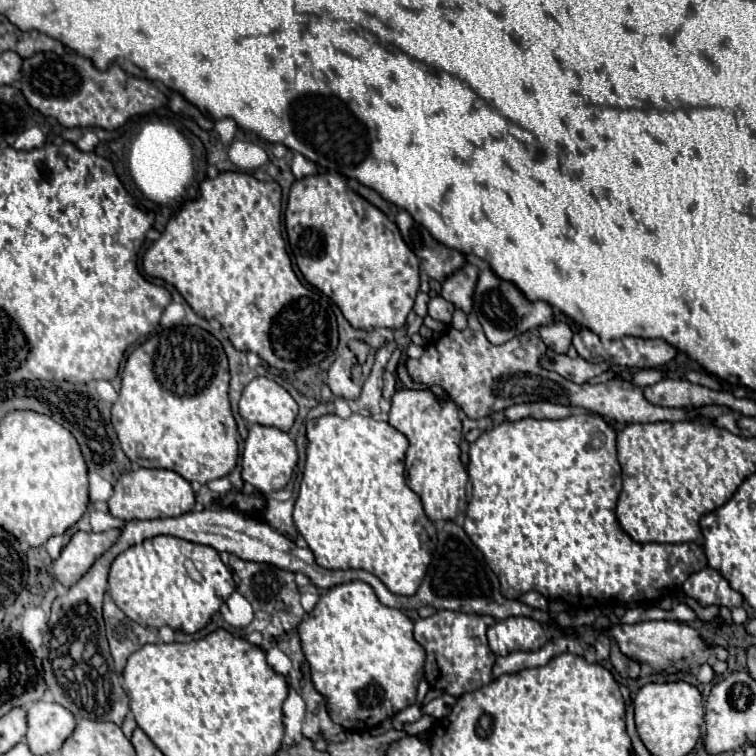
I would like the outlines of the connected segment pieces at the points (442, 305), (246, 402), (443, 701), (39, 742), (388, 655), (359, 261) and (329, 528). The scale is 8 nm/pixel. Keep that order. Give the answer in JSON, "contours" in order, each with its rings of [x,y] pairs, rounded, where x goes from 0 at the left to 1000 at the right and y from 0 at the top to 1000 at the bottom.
{"contours":[[[[571,393],[566,401],[566,417],[577,425],[585,425],[590,430],[598,427],[598,414],[601,414],[601,403],[593,401],[587,393]]],[[[352,499],[333,501],[323,512],[315,533],[315,544],[328,560],[365,565],[370,570],[384,570],[389,562],[389,541],[394,541],[394,536],[386,522]]],[[[585,919],[585,922],[579,922],[579,925],[574,925],[574,927],[569,927],[566,933],[558,933],[558,940],[561,943],[566,943],[566,946],[571,946],[574,951],[585,951],[585,948],[590,948],[593,943],[595,943],[595,935],[603,930],[603,925],[598,922],[598,919]]],[[[50,927],[37,935],[34,983],[45,999],[77,996],[87,975],[98,967],[101,951],[77,930]]],[[[463,769],[429,782],[418,803],[405,811],[394,827],[394,840],[402,869],[410,880],[413,903],[418,914],[431,922],[437,951],[458,967],[489,967],[550,927],[553,898],[558,898],[561,858],[545,843],[545,821],[529,806],[505,800],[487,771]]],[[[452,231],[394,237],[381,261],[378,311],[402,369],[434,390],[468,435],[529,435],[556,380],[553,340],[537,327],[521,292],[460,250]]],[[[466,546],[460,554],[450,554],[447,549],[426,549],[415,557],[407,557],[405,560],[405,583],[407,583],[405,618],[402,618],[402,631],[397,639],[397,652],[394,652],[394,660],[389,668],[389,694],[392,694],[394,705],[405,713],[407,724],[413,726],[418,745],[429,753],[484,753],[484,755],[495,758],[521,787],[548,787],[561,758],[563,758],[563,750],[569,745],[569,713],[566,713],[569,705],[566,705],[566,700],[571,700],[571,692],[561,681],[556,657],[545,647],[540,647],[537,634],[534,634],[534,599],[540,594],[540,581],[529,570],[516,565],[513,560]]]]}

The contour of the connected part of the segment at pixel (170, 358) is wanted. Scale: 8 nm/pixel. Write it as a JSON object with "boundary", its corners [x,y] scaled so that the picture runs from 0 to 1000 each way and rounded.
{"boundary":[[[235,430],[235,433],[228,433],[228,435],[214,435],[209,438],[209,446],[198,446],[193,454],[188,454],[185,459],[180,459],[169,475],[167,475],[167,483],[164,483],[164,491],[161,491],[161,515],[159,515],[159,525],[156,530],[148,536],[148,562],[153,567],[153,575],[159,581],[159,589],[161,589],[161,597],[167,599],[167,604],[175,610],[175,612],[183,612],[185,618],[196,618],[196,620],[204,620],[204,618],[212,618],[212,620],[228,620],[233,626],[238,626],[246,636],[259,636],[265,642],[272,642],[275,636],[280,634],[288,634],[288,631],[299,631],[310,618],[312,618],[312,610],[315,610],[315,567],[312,567],[312,557],[307,552],[307,544],[304,544],[304,530],[302,530],[302,507],[304,507],[304,493],[302,493],[302,478],[299,478],[299,467],[291,456],[291,451],[278,443],[275,438],[265,435],[265,433],[243,433],[243,430]]]}

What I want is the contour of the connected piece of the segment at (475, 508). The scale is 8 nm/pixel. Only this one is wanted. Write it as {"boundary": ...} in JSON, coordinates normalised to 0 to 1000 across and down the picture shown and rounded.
{"boundary":[[[754,549],[749,554],[728,557],[728,554],[688,554],[688,557],[667,557],[661,562],[653,562],[643,573],[638,573],[619,597],[619,628],[624,636],[624,660],[616,673],[616,692],[614,702],[624,713],[624,718],[638,729],[646,750],[659,761],[661,769],[661,782],[672,792],[683,792],[685,787],[696,782],[712,782],[722,792],[749,792],[757,795],[762,792],[765,782],[765,803],[783,803],[794,800],[799,795],[812,795],[825,803],[865,803],[870,800],[881,787],[892,784],[894,779],[902,776],[902,771],[918,758],[934,750],[934,734],[931,726],[921,718],[899,718],[899,721],[876,721],[876,718],[839,718],[817,694],[815,689],[815,663],[823,647],[823,634],[820,634],[820,615],[815,607],[815,573],[812,567],[794,552],[794,549]]]}

